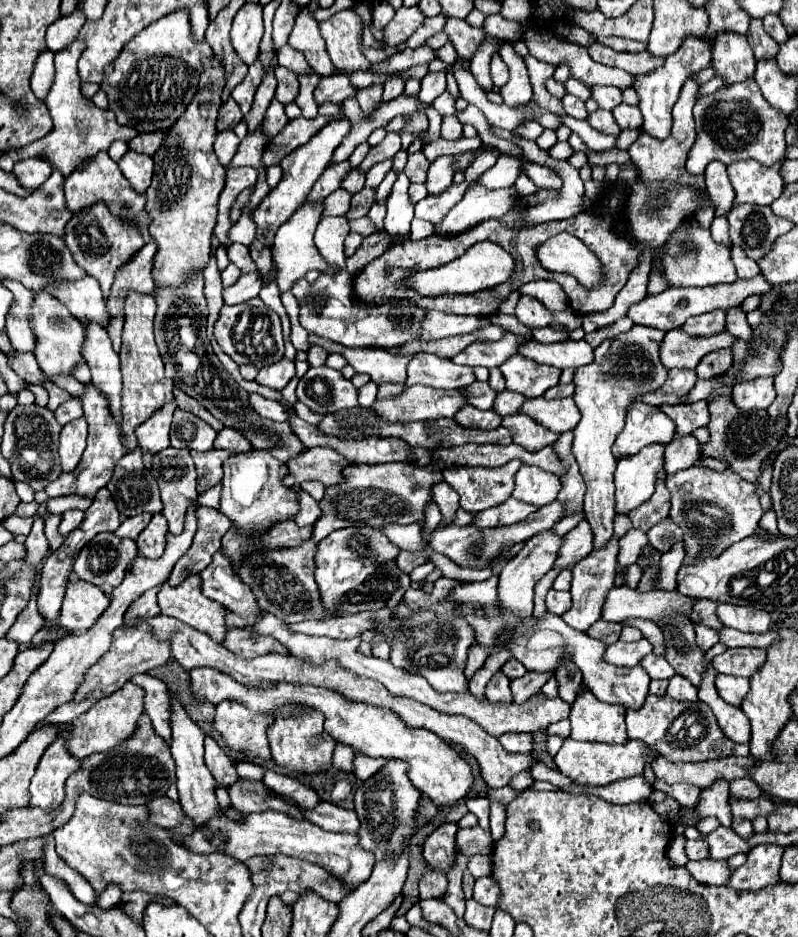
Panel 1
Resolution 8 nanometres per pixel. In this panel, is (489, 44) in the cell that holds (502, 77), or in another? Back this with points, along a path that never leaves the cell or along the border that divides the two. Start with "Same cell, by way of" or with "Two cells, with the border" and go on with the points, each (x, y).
Two cells, with the border (494, 87), (494, 83), (492, 83), (492, 78), (490, 77), (490, 61), (492, 61), (492, 55), (494, 55), (494, 53), (497, 52)

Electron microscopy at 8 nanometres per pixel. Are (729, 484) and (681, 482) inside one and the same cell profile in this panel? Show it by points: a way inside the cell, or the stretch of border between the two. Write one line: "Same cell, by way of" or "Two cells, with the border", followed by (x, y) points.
Same cell, by way of (706, 476)

